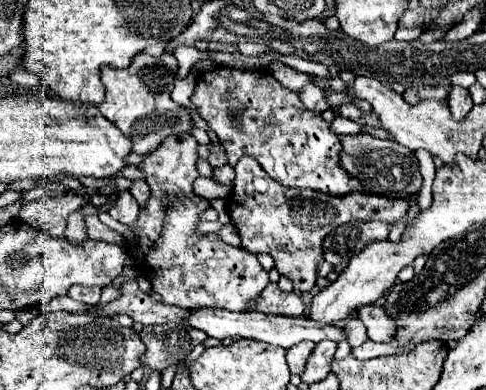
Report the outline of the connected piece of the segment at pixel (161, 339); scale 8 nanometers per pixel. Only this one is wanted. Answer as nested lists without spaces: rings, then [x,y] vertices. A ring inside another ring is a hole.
[[[185,323],[149,325],[141,333],[147,351],[139,357],[141,365],[151,371],[163,371],[183,361],[195,345],[207,339],[205,331],[187,327]]]

